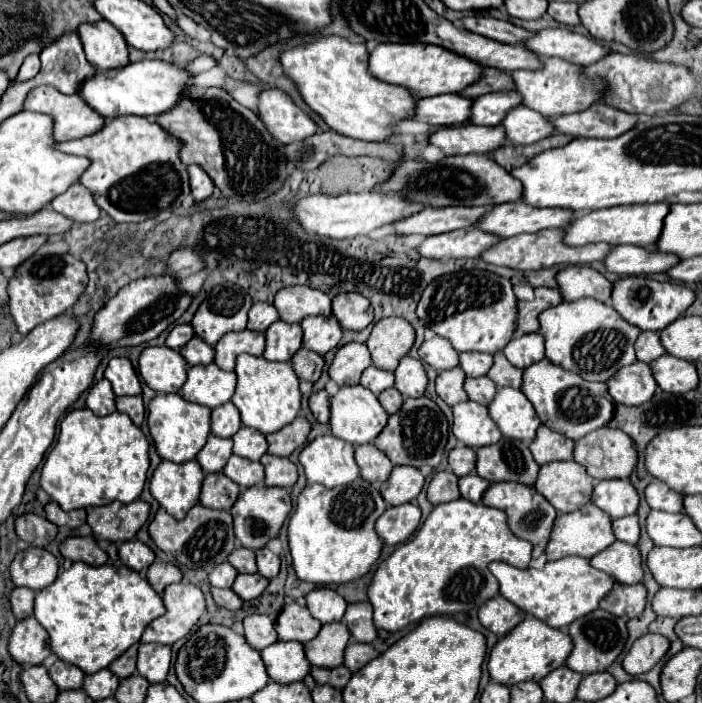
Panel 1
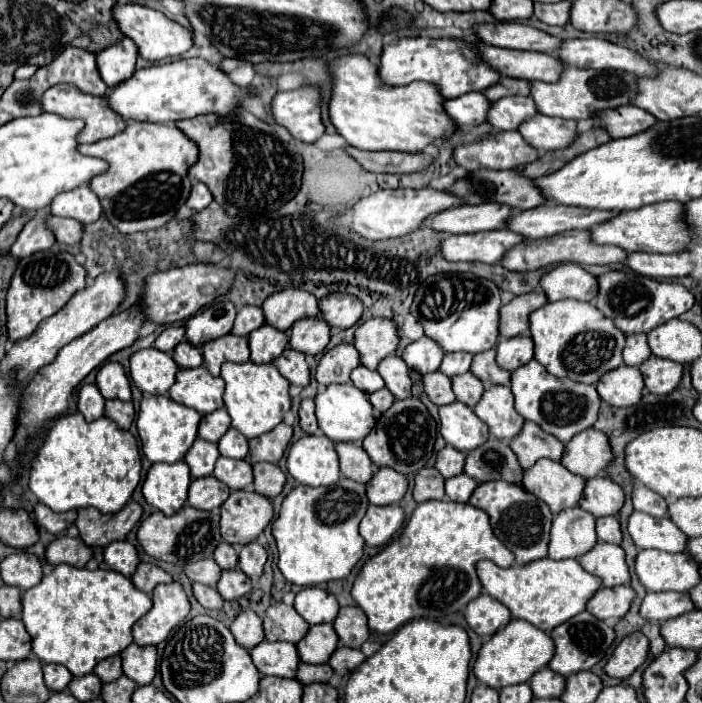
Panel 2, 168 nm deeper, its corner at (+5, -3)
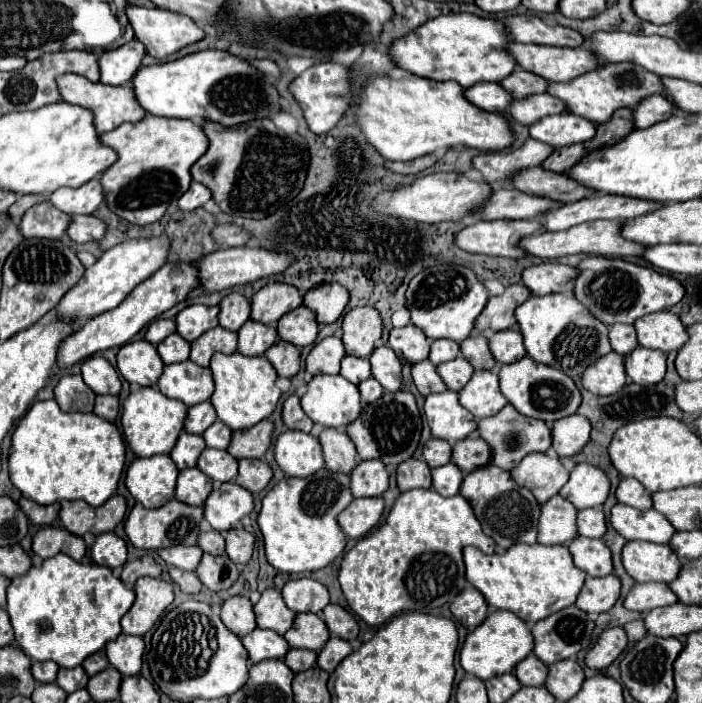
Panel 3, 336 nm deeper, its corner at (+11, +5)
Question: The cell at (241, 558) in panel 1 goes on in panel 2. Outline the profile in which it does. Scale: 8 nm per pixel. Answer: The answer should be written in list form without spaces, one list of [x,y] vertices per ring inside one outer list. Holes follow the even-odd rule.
[[[221,543],[215,553],[213,553],[213,559],[217,561],[217,565],[221,569],[235,569],[237,567],[237,549],[229,543]]]

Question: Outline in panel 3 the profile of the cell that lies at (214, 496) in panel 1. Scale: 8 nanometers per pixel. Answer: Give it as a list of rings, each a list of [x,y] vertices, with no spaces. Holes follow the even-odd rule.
[[[183,469],[179,471],[175,497],[187,505],[203,505],[203,501],[213,491],[213,481],[201,473],[201,469]]]

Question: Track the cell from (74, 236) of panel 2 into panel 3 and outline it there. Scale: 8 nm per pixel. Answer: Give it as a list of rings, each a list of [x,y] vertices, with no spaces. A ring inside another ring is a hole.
[[[71,215],[67,235],[75,243],[99,241],[105,235],[105,223],[93,215]]]

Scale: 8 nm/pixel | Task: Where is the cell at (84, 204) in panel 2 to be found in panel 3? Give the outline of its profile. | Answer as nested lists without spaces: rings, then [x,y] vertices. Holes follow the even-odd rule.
[[[91,179],[81,187],[57,189],[55,193],[51,193],[49,201],[67,215],[91,215],[103,201],[103,189],[97,179]]]

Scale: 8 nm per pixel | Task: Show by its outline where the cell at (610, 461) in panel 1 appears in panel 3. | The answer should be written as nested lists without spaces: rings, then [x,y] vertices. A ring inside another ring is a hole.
[[[569,415],[565,419],[559,419],[551,431],[553,449],[559,457],[573,457],[581,453],[589,443],[589,433],[591,425],[583,415]]]

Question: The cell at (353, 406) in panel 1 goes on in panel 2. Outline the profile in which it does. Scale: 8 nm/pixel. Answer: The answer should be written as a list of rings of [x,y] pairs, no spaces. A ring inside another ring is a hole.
[[[351,383],[345,385],[327,385],[321,393],[315,397],[315,415],[319,421],[321,431],[335,443],[339,441],[363,441],[371,427],[375,425],[373,407],[369,403],[369,397],[355,389]]]

